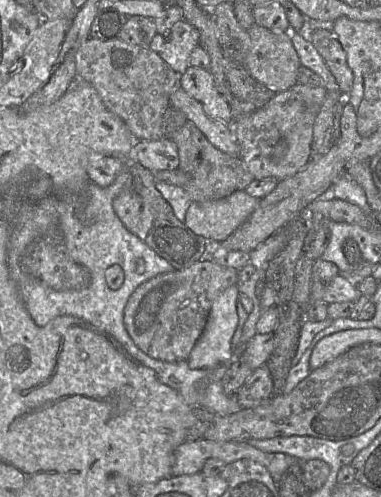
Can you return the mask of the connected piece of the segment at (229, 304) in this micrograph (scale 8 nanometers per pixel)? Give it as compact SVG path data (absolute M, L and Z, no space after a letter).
M235 285L226 288L213 302L205 329L194 346L187 361L192 369L214 369L231 363L231 340L238 325L237 299L239 291Z

